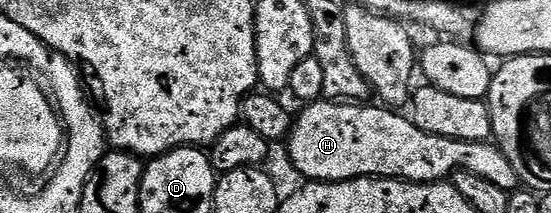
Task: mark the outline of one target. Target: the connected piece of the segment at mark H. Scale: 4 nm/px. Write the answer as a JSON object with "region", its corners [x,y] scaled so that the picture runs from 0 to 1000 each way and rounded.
{"region":[[[577,474],[563,484],[554,521],[532,563],[532,610],[521,657],[525,746],[532,784],[561,850],[584,859],[624,859],[630,840],[733,840],[739,859],[789,859],[813,845],[829,803],[869,812],[869,831],[884,831],[884,850],[906,869],[906,887],[929,901],[940,873],[938,817],[913,737],[909,695],[893,667],[849,671],[826,662],[795,634],[768,624],[750,582],[748,554],[735,559],[713,512],[697,498],[670,502],[646,484],[621,484],[617,474]]]}

